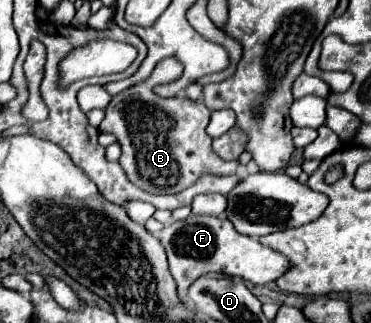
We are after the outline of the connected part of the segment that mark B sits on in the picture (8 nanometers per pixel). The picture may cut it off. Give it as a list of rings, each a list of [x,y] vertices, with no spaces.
[[[150,80],[116,94],[100,122],[100,132],[116,136],[122,154],[120,166],[128,180],[148,194],[176,194],[188,188],[196,176],[212,172],[218,176],[236,174],[238,160],[220,160],[212,150],[212,138],[206,134],[210,110],[202,102],[188,98],[160,98],[152,92]]]

